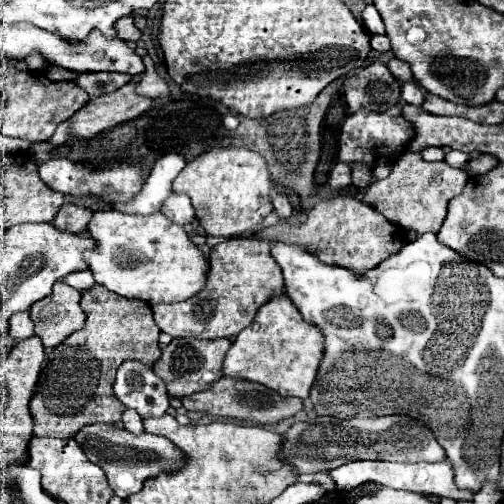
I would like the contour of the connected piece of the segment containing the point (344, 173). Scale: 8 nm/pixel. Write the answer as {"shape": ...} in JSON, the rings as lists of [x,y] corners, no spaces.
{"shape":[[[336,163],[332,173],[330,173],[330,179],[328,179],[328,185],[334,193],[338,193],[340,189],[348,187],[350,185],[350,167],[346,163]]]}

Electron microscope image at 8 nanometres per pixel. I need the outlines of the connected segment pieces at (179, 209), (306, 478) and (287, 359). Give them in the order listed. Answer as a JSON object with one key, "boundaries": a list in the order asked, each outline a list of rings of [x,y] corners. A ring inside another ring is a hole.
{"boundaries":[[[[172,193],[162,205],[162,213],[170,221],[180,223],[180,225],[188,225],[194,221],[194,207],[190,203],[190,197],[182,193]]],[[[322,471],[314,474],[302,474],[299,476],[298,481],[305,483],[317,483],[321,485],[326,492],[336,489],[336,484],[330,477],[329,472]]],[[[274,295],[258,309],[252,325],[248,325],[236,337],[226,355],[222,371],[230,377],[240,377],[266,385],[280,395],[306,399],[316,377],[322,353],[324,341],[320,329],[306,323],[286,295]]]]}

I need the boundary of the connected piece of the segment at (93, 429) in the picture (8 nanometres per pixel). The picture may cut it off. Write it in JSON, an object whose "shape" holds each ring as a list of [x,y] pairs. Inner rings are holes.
{"shape":[[[106,423],[86,425],[78,431],[78,435],[74,435],[74,439],[88,455],[88,459],[104,469],[110,487],[122,499],[126,499],[132,493],[138,493],[144,487],[144,483],[148,479],[158,477],[158,473],[168,469],[178,469],[178,465],[182,465],[184,461],[184,455],[178,451],[178,447],[172,445],[172,441],[168,441],[166,437],[152,433],[134,435],[116,425],[106,425]]]}

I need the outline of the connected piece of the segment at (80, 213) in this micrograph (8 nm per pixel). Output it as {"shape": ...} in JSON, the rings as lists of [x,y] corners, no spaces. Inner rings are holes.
{"shape":[[[66,203],[62,205],[62,209],[58,211],[58,215],[54,217],[52,225],[58,227],[60,231],[72,231],[72,233],[84,233],[88,227],[88,221],[92,217],[90,209]]]}

